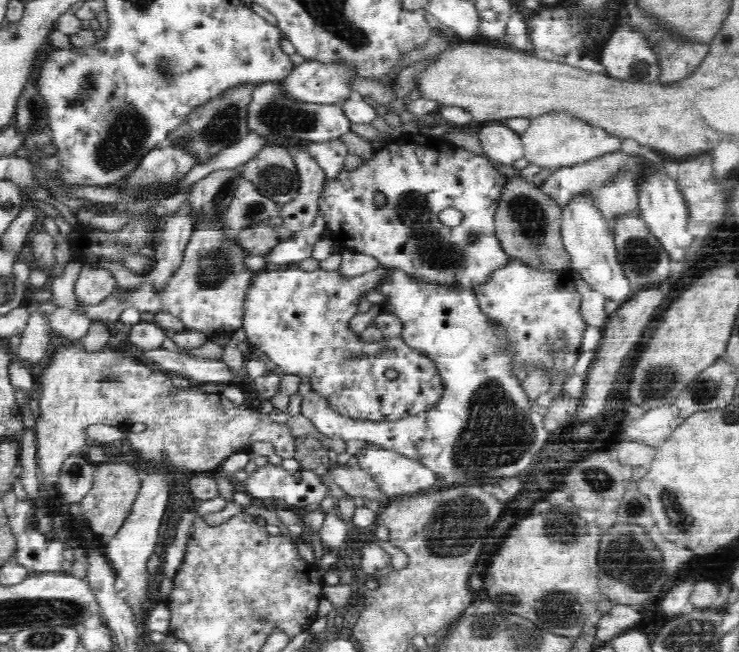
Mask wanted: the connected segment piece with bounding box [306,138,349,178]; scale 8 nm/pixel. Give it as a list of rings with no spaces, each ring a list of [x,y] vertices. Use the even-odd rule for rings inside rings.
[[[342,139],[308,143],[306,149],[316,157],[316,161],[325,170],[327,177],[334,178],[344,166],[348,145]]]

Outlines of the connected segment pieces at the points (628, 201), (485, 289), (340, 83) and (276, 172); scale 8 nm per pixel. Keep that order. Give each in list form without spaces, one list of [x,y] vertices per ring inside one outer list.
[[[620,148],[610,149],[608,152],[600,153],[598,156],[588,160],[583,160],[579,164],[572,166],[562,166],[552,170],[552,174],[540,189],[550,196],[560,208],[566,208],[574,205],[579,199],[590,199],[595,212],[600,215],[601,220],[607,224],[610,237],[614,238],[616,234],[616,224],[624,218],[630,216],[639,216],[640,204],[640,186],[644,185],[644,180],[656,174],[658,168],[668,166],[668,161],[673,159],[670,154],[662,149],[652,149],[650,152],[654,156],[646,158],[646,154],[639,154],[638,150],[634,152],[624,152]]]
[[[511,261],[508,266],[498,270],[492,280],[480,288],[476,288],[476,296],[480,307],[493,318],[500,319],[508,327],[510,339],[516,345],[516,362],[541,360],[544,369],[565,370],[567,375],[574,374],[573,366],[581,349],[582,331],[585,320],[580,315],[580,293],[573,283],[572,270],[550,272],[534,270],[519,262]]]
[[[306,60],[279,80],[279,92],[283,98],[308,104],[336,103],[350,96],[349,78],[353,72],[343,64],[320,64]]]
[[[266,145],[258,156],[243,166],[243,177],[259,188],[261,194],[286,207],[301,192],[303,182],[288,148]]]

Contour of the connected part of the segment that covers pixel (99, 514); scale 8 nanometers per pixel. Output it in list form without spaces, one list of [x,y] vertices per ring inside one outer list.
[[[108,462],[96,464],[90,492],[82,499],[81,516],[86,526],[96,534],[101,542],[108,544],[128,518],[135,498],[141,487],[142,474],[128,462]]]

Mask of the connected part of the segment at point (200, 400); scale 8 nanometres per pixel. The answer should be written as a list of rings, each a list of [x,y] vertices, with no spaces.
[[[74,337],[64,342],[54,342],[50,354],[47,354],[42,366],[33,374],[37,385],[41,388],[38,396],[40,417],[36,419],[34,427],[39,450],[38,466],[46,475],[41,488],[44,492],[49,492],[49,495],[56,495],[52,480],[63,461],[68,456],[83,453],[86,449],[85,440],[88,438],[84,428],[92,423],[124,429],[135,422],[143,422],[146,424],[144,431],[135,433],[129,430],[127,434],[132,449],[138,451],[143,460],[162,462],[167,459],[173,466],[197,472],[218,468],[222,461],[247,450],[254,442],[272,442],[275,453],[282,459],[291,459],[295,456],[295,439],[290,436],[287,423],[274,422],[269,415],[248,409],[244,404],[238,406],[223,393],[206,392],[198,387],[197,383],[191,384],[188,388],[178,388],[171,383],[169,373],[151,370],[141,358],[118,348],[113,342],[114,338],[94,352],[90,352],[82,340],[83,337]]]

